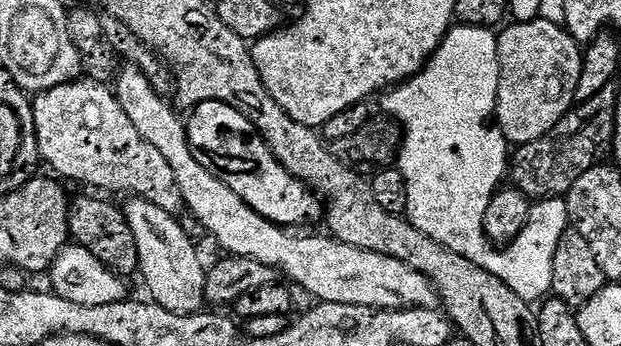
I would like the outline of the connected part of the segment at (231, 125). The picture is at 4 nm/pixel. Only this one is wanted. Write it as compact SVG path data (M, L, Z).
M207 101L192 108L190 119L187 119L189 144L193 146L195 161L203 165L227 189L231 189L255 213L278 227L293 229L296 223L305 223L309 218L322 218L323 203L304 183L299 182L271 153L261 136L231 105L219 101Z

